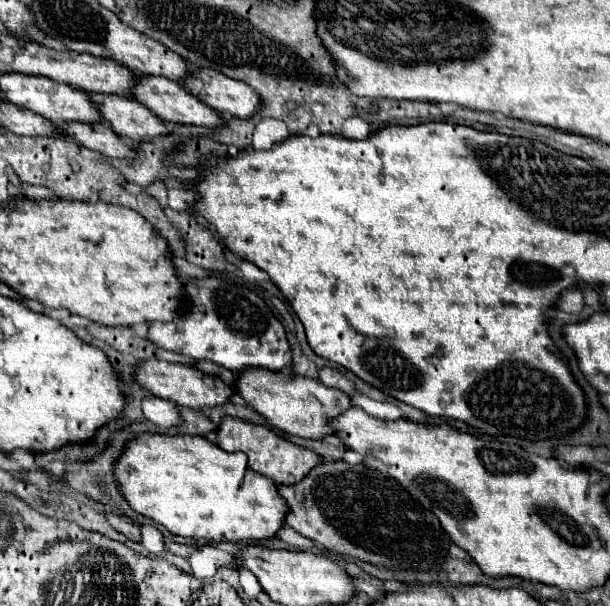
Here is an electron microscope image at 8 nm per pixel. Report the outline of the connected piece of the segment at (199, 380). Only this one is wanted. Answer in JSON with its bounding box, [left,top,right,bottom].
[137,361,235,409]

